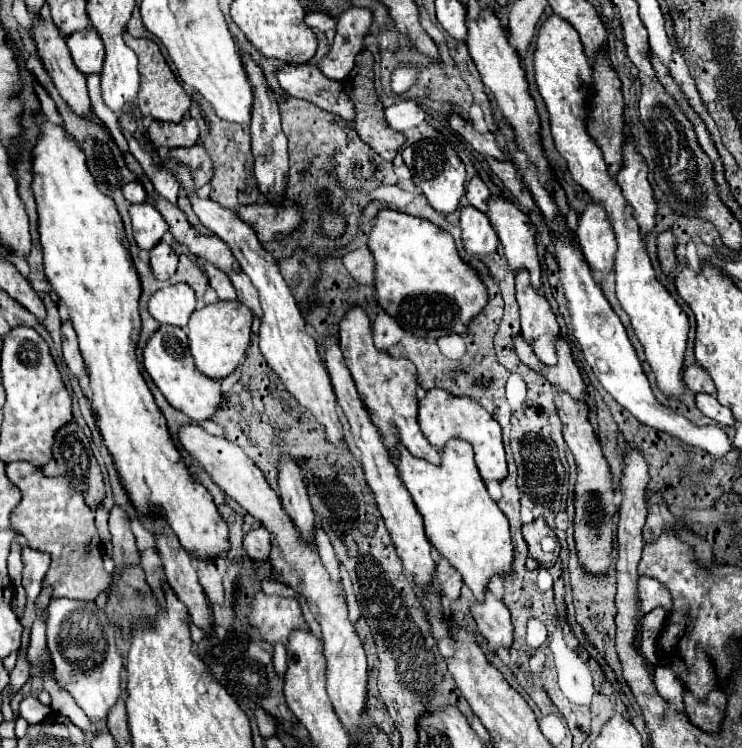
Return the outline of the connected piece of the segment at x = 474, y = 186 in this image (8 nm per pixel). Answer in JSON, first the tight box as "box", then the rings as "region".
{"box":[466,174,488,212],"region":[[[476,174],[470,182],[468,182],[468,188],[466,188],[466,198],[468,198],[468,204],[474,204],[474,208],[478,208],[480,212],[486,212],[488,210],[488,186],[482,182],[482,178]]]}

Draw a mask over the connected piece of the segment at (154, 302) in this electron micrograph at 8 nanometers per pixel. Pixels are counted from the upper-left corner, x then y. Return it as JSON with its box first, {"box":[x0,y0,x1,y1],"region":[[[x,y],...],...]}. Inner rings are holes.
{"box":[148,284,196,328],"region":[[[172,284],[158,290],[148,302],[150,314],[160,324],[172,324],[184,328],[190,314],[196,310],[196,296],[188,284]]]}

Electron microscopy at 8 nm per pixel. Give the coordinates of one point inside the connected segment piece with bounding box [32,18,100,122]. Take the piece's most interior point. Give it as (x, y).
(71, 84)

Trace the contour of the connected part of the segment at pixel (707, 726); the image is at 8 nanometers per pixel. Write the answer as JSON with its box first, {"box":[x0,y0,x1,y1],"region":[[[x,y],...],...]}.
{"box":[684,690,726,732],"region":[[[686,690],[684,692],[684,704],[686,704],[686,716],[696,728],[700,728],[704,732],[718,732],[720,730],[722,718],[726,714],[724,692],[720,692],[720,690],[710,692],[706,702],[700,702]]]}

